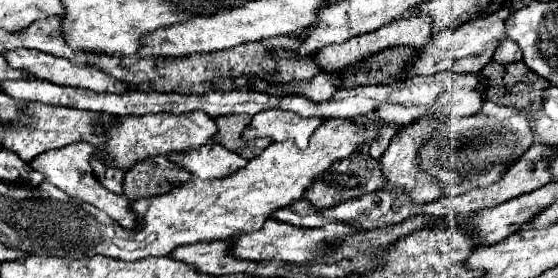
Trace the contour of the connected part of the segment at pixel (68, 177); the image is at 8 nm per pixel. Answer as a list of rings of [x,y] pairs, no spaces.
[[[77,142],[77,144],[67,144],[65,148],[59,148],[59,150],[49,150],[49,152],[43,152],[41,156],[35,156],[29,166],[37,172],[41,172],[45,176],[47,182],[51,182],[53,186],[61,188],[65,194],[73,196],[73,198],[79,198],[83,202],[89,202],[93,206],[97,206],[99,210],[107,212],[113,220],[117,220],[121,226],[125,228],[133,228],[137,226],[137,220],[135,220],[135,214],[129,210],[129,200],[125,196],[117,196],[113,192],[109,192],[107,188],[101,186],[101,182],[95,178],[91,166],[89,166],[89,160],[91,160],[91,152],[93,152],[93,144],[85,144],[85,142]]]

